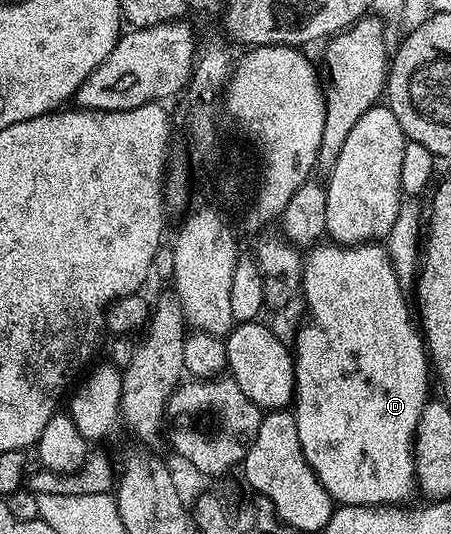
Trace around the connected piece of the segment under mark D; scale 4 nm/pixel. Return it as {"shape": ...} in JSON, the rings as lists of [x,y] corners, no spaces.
{"shape":[[[318,243],[308,253],[303,261],[299,293],[302,298],[305,296],[309,322],[297,333],[291,402],[301,450],[334,502],[400,506],[405,503],[401,501],[412,495],[413,489],[415,493],[413,436],[427,400],[427,385],[431,383],[422,336],[414,318],[413,321],[409,318],[393,262],[380,244]]]}

